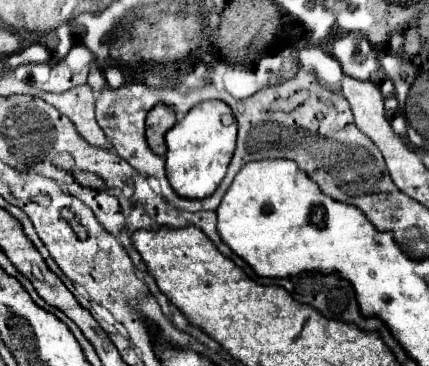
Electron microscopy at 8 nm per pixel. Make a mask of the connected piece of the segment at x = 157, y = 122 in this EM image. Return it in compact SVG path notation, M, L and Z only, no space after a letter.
M156 104L148 116L146 116L146 140L148 146L158 154L164 156L166 154L166 144L164 144L164 136L166 132L176 124L176 114L170 106L166 104Z

